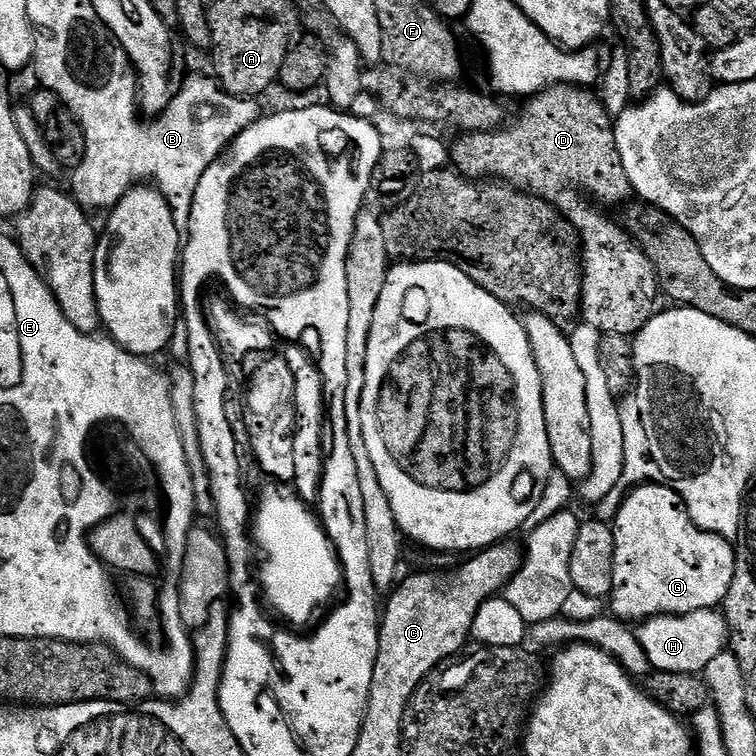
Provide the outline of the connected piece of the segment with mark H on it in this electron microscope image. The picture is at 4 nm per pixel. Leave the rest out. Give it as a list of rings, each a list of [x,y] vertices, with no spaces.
[[[716,608],[698,610],[681,616],[652,616],[639,625],[638,635],[642,642],[642,650],[646,650],[649,665],[657,672],[695,672],[703,673],[710,658],[718,658],[718,654],[725,651],[730,644],[730,629],[724,620],[723,611]]]

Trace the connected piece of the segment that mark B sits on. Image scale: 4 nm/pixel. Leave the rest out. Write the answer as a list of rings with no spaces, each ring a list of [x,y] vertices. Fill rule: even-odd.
[[[192,76],[181,88],[179,85],[175,89],[167,110],[151,122],[144,123],[144,132],[148,132],[148,174],[168,200],[172,207],[174,222],[180,226],[186,226],[190,222],[194,194],[198,190],[198,182],[202,182],[202,174],[206,174],[208,167],[227,152],[228,145],[236,137],[242,135],[255,120],[261,119],[262,111],[260,112],[256,103],[257,101],[252,98],[231,96],[215,79],[207,80],[204,76]]]

